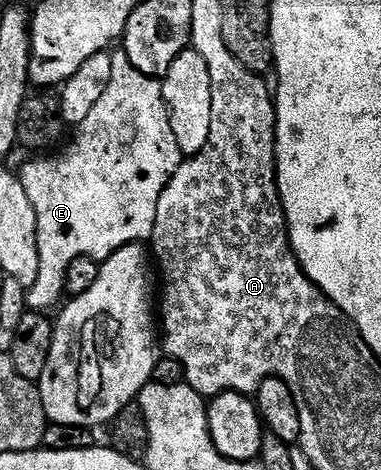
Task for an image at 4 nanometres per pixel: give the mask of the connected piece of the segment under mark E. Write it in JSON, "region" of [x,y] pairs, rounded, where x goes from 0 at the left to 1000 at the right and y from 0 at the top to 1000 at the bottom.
{"region":[[[320,109],[294,113],[289,177],[247,236],[226,245],[213,266],[197,268],[192,283],[199,285],[189,302],[160,326],[139,323],[136,336],[97,332],[105,334],[97,343],[73,343],[47,360],[100,474],[100,594],[89,594],[71,617],[73,655],[84,662],[136,662],[160,647],[157,632],[171,630],[173,568],[184,568],[194,551],[244,547],[270,560],[320,526],[396,515],[415,423],[425,423],[425,406],[478,340],[467,296],[457,296],[457,270],[446,270],[428,179],[412,166],[373,160]]]}

